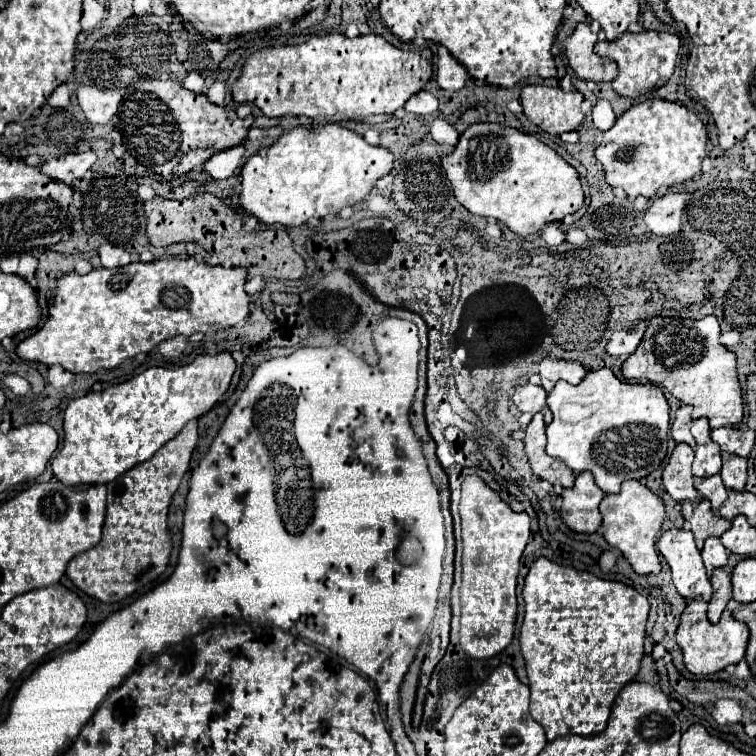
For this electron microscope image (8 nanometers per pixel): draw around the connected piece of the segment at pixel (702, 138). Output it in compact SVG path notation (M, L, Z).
M656 98L656 100L646 100L646 102L636 104L630 110L626 110L616 120L616 124L604 132L602 142L596 146L596 158L602 162L604 172L606 172L606 182L610 186L622 188L632 198L636 198L636 196L654 198L660 192L664 192L666 188L670 188L672 184L686 182L700 172L702 158L706 156L706 142L708 142L706 128L692 110L688 110L686 106L682 106L678 102L668 102L668 100Z

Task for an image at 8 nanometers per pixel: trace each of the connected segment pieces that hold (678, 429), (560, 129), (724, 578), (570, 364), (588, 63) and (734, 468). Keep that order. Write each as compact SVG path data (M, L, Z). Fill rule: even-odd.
M680 406L676 416L674 416L674 424L672 424L672 438L676 442L686 442L686 444L694 444L694 438L690 434L690 426L692 426L692 406Z
M528 84L520 94L524 116L554 136L580 128L584 120L580 110L582 100L584 96L580 90L564 92L562 88L548 88L540 84Z
M720 568L720 570L714 570L714 574L710 576L710 582L714 588L714 596L708 606L708 620L716 624L720 620L720 614L732 600L732 580L730 580L730 574L724 568Z
M544 358L538 364L538 374L542 378L542 388L550 392L558 380L566 380L570 384L578 384L586 376L586 368L580 362L574 360L554 360L554 358Z
M578 24L576 30L566 38L566 58L582 80L594 80L594 82L612 82L618 74L616 62L598 56L594 52L594 44L598 42L598 36L590 30L588 24Z
M722 452L720 476L728 490L738 490L738 492L744 490L744 486L746 486L746 458Z

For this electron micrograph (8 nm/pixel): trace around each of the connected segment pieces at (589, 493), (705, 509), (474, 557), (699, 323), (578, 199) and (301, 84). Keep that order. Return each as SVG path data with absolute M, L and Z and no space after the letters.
M580 472L572 488L562 492L560 516L568 528L582 534L592 534L600 528L602 516L598 504L604 498L604 492L594 484L592 474Z
M700 500L698 506L684 502L682 504L682 516L688 522L688 528L692 530L698 548L702 548L706 538L722 536L730 528L730 520L714 514L708 500Z
M466 476L462 482L460 500L462 518L462 620L460 620L460 646L476 658L492 658L500 654L514 636L516 622L516 578L520 558L530 538L530 518L526 512L514 512L482 478Z
M656 316L650 320L636 352L622 364L622 376L626 380L656 384L668 390L682 404L692 404L692 418L698 420L700 416L706 416L710 428L736 426L744 416L736 356L718 342L718 336L720 324L714 316L702 320Z
M492 122L472 124L470 128L466 128L464 134L460 134L454 152L442 156L440 162L452 184L452 192L456 200L466 210L470 210L474 216L494 218L520 236L534 234L542 230L544 224L562 220L566 214L574 214L584 204L584 192L578 180L578 172L556 150L542 144L532 134L518 132L516 128L508 128Z
M344 34L312 36L310 40L298 46L268 46L256 50L244 62L242 74L232 84L232 100L238 104L240 102L256 104L268 118L280 118L286 114L308 118L344 114L350 120L362 120L376 114L394 114L398 108L406 104L410 96L414 96L426 86L426 82L432 78L432 70L434 60L428 48L420 52L400 50L376 34L358 38L348 38Z

